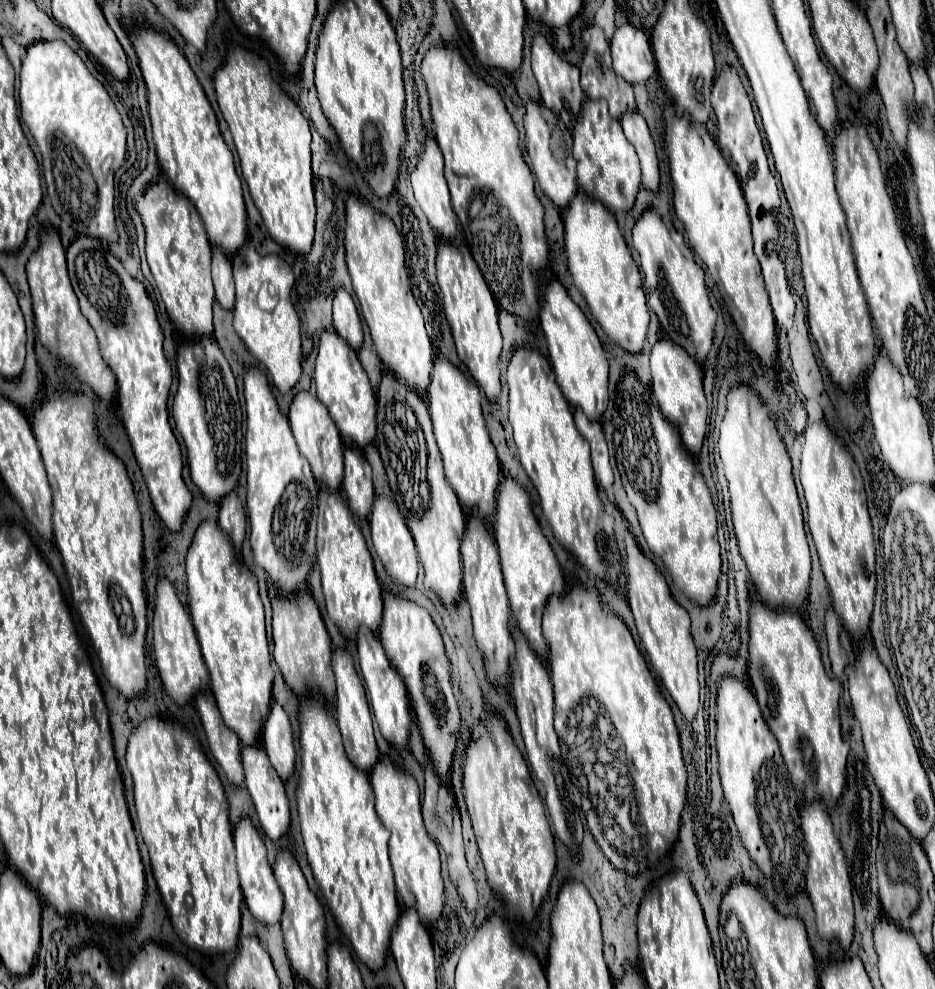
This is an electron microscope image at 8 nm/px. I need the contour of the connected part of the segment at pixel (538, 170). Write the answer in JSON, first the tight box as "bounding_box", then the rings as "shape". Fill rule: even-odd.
{"bounding_box":[525,106,577,208],"shape":[[[537,106],[533,110],[535,114],[531,114],[529,118],[525,118],[525,130],[527,130],[527,152],[533,160],[533,170],[535,176],[543,188],[543,192],[553,200],[553,204],[557,204],[559,208],[567,208],[571,198],[577,194],[577,176],[575,172],[571,172],[563,162],[555,160],[553,152],[551,152],[551,128],[549,128],[549,120],[553,118],[553,112],[545,110],[543,106]],[[543,112],[547,112],[549,116],[541,116]]]}

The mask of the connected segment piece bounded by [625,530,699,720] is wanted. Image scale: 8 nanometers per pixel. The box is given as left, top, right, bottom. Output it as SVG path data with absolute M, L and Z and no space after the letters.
M629 530L625 532L625 550L627 550L627 600L635 616L641 644L649 654L653 670L665 684L667 692L679 706L681 714L687 720L693 720L699 706L699 682L697 682L697 650L689 630L691 628L689 614L673 600L665 576L651 560L643 556L635 536Z

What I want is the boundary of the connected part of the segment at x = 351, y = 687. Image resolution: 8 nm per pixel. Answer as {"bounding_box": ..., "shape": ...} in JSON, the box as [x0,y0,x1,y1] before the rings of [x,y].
{"bounding_box":[333,648,379,772],"shape":[[[335,648],[333,650],[333,672],[335,672],[335,680],[337,680],[335,712],[337,712],[337,722],[339,722],[339,728],[343,734],[345,752],[357,768],[369,772],[375,766],[375,762],[379,760],[379,752],[377,752],[377,744],[375,744],[375,736],[373,736],[373,720],[371,720],[369,702],[365,696],[363,682],[355,670],[353,656],[341,648]]]}

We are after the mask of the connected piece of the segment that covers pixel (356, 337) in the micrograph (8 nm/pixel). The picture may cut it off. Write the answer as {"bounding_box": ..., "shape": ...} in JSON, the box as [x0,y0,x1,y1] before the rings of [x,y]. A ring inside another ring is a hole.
{"bounding_box":[333,288,363,350],"shape":[[[339,288],[333,300],[333,326],[337,334],[347,340],[355,350],[363,344],[363,326],[357,306],[345,288]]]}

